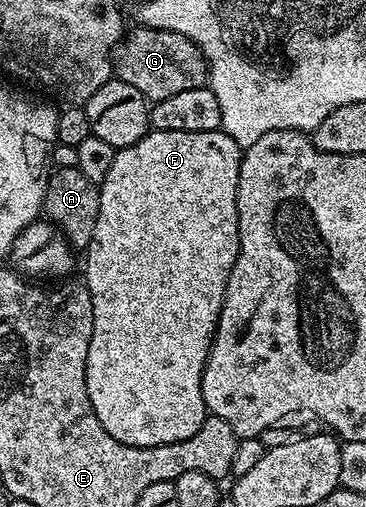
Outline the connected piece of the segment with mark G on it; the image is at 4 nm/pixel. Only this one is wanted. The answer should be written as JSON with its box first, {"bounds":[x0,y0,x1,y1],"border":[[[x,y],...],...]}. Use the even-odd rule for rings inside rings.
{"bounds":[113,25,209,101],"border":[[[144,25],[126,30],[121,42],[113,51],[113,74],[127,85],[135,85],[145,98],[156,101],[184,93],[187,89],[199,89],[209,82],[209,62],[203,57],[199,45],[183,33],[167,29],[151,29]]]}

